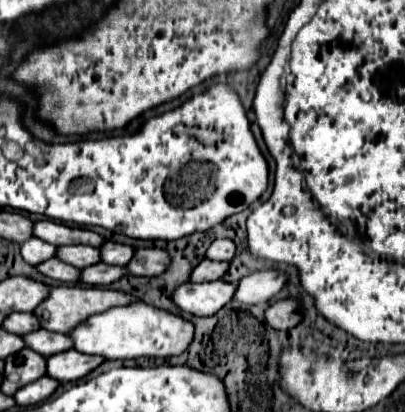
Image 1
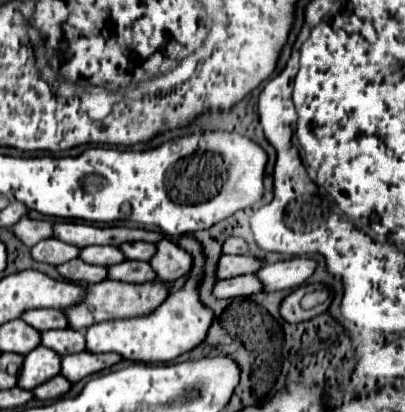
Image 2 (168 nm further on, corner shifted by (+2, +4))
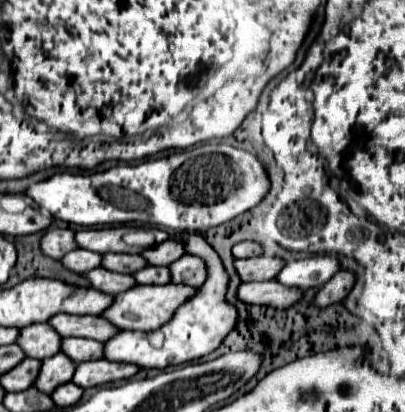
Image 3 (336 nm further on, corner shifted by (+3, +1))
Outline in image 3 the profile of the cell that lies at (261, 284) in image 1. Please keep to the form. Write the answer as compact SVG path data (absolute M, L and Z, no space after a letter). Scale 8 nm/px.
M312 256L304 260L288 262L276 280L284 286L294 286L300 290L306 288L320 288L324 282L328 282L338 272L338 260L332 256Z

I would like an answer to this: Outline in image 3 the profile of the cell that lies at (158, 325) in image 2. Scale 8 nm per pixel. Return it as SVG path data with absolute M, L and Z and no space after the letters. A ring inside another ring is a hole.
M172 234L170 240L176 240L184 244L184 250L188 254L200 256L206 262L208 276L202 286L196 288L196 294L188 298L174 316L160 326L156 332L134 332L134 330L120 330L110 340L104 342L104 358L114 362L132 362L140 368L158 368L164 370L168 366L178 366L190 360L198 360L210 352L214 352L220 346L220 340L232 330L232 324L236 324L236 308L232 308L226 300L226 286L228 286L228 274L220 262L220 256L216 250L204 240L202 234ZM154 338L160 342L156 344Z

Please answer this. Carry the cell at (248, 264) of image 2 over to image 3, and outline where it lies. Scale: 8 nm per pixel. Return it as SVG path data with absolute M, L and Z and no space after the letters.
M266 256L234 260L234 268L242 282L272 280L276 276L276 272L280 272L282 266L284 266L284 262L280 258L266 258Z

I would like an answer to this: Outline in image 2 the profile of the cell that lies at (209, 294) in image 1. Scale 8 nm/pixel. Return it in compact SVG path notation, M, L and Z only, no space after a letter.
M239 275L233 279L223 279L217 281L213 295L217 299L229 299L229 297L249 297L255 293L261 293L261 283L257 281L255 275Z

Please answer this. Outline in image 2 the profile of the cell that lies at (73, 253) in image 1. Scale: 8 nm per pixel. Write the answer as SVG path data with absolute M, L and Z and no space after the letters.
M85 247L81 249L81 259L93 265L117 265L121 261L125 261L125 255L121 253L119 247Z

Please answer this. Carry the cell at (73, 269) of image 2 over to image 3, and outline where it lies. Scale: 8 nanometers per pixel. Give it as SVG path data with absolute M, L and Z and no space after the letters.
M94 268L90 272L84 272L84 276L90 280L92 288L96 288L104 294L110 294L110 296L116 296L116 292L124 292L126 288L132 288L136 284L132 276L118 274L118 272L106 270L106 268Z

